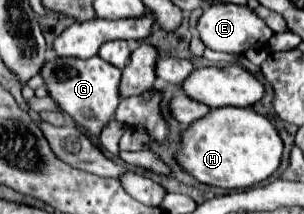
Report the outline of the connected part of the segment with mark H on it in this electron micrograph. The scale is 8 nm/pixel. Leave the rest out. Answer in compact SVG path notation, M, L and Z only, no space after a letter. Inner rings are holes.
M217 108L205 118L193 122L179 150L181 166L199 182L217 188L251 188L271 178L283 154L283 140L277 128L263 116L247 108Z

